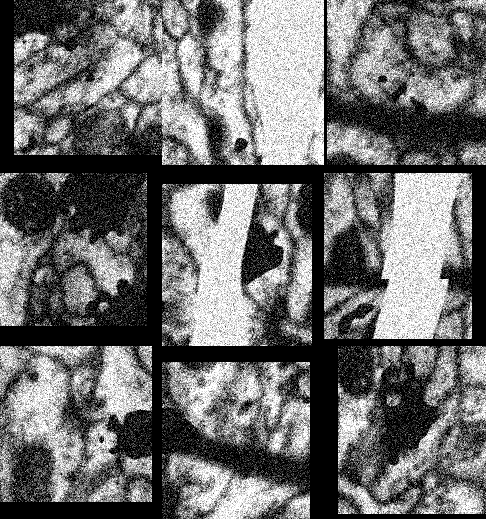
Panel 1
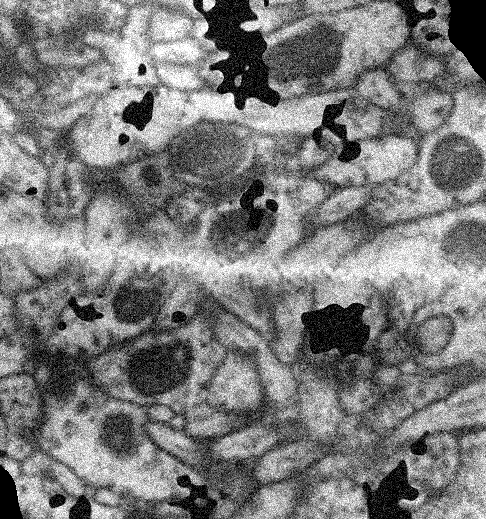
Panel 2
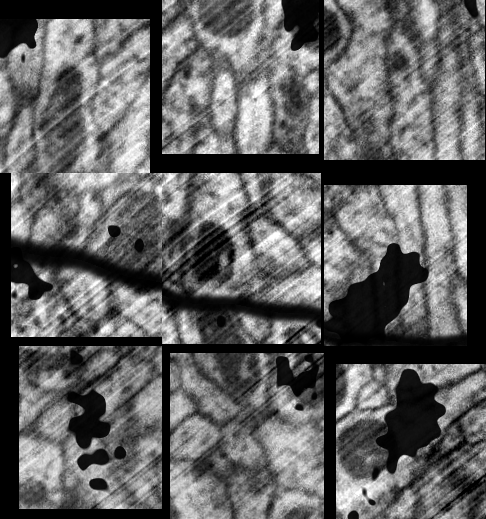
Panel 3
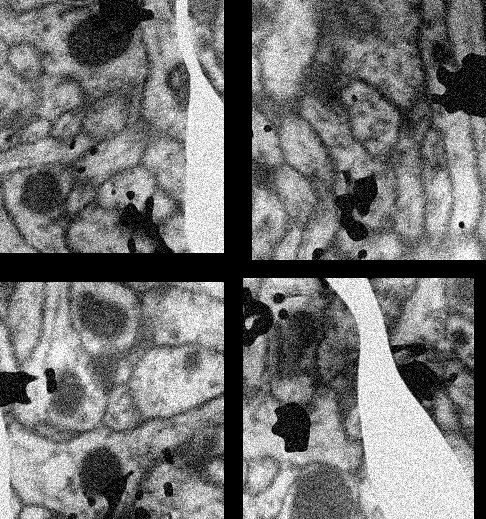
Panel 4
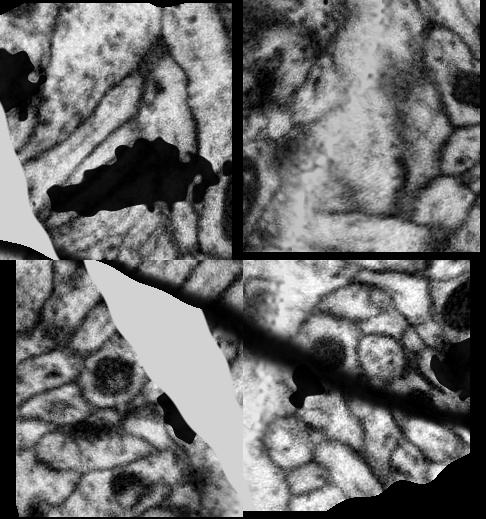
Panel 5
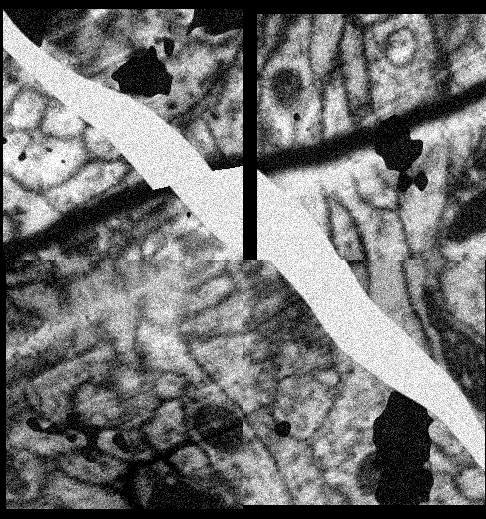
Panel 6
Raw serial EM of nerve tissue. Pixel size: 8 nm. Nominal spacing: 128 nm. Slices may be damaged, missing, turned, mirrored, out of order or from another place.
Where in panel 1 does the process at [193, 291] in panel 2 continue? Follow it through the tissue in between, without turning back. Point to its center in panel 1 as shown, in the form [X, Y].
[449, 332]

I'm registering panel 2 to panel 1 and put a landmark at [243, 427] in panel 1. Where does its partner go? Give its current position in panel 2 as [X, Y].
[238, 143]

